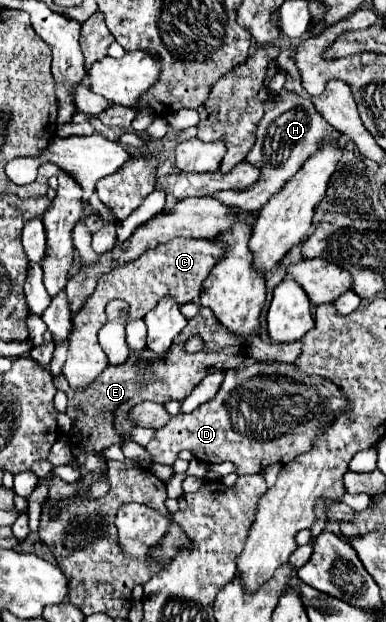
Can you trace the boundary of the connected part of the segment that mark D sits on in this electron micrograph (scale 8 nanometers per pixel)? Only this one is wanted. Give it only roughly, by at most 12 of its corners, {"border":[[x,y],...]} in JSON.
{"border":[[247,364],[145,446],[261,474],[345,408],[295,364]]}

